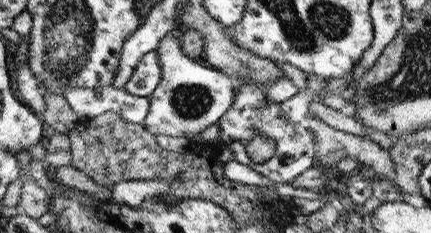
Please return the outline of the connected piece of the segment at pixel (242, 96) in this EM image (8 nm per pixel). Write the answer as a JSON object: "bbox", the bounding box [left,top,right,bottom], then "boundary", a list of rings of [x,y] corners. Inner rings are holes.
{"bbox":[219,80,316,184],"boundary":[[[241,80],[239,83],[241,86],[237,88],[233,104],[219,120],[221,128],[219,142],[232,150],[237,162],[253,168],[269,180],[277,184],[293,182],[297,176],[313,167],[313,159],[316,155],[312,134],[300,124],[289,125],[280,120],[281,103],[271,102],[267,98],[267,86],[265,84],[245,82],[245,80]],[[260,135],[275,140],[276,149],[271,159],[262,163],[255,163],[251,160],[247,147],[251,140]]]}

